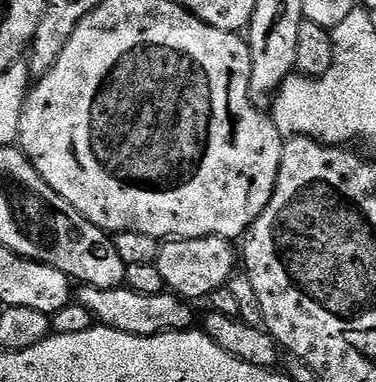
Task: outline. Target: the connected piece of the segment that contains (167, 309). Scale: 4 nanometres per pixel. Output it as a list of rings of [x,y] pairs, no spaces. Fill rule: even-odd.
[[[82,285],[75,294],[76,301],[87,312],[93,314],[94,319],[100,325],[127,332],[131,336],[150,338],[160,334],[175,334],[194,329],[193,310],[186,299],[172,293],[156,294],[155,296],[143,296],[139,292],[130,290],[125,286],[115,288],[95,288]]]

